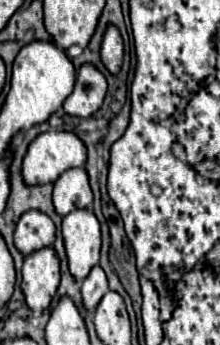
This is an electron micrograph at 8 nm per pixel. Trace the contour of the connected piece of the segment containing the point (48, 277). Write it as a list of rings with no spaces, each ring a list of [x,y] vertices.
[[[52,247],[40,249],[24,259],[22,293],[26,307],[40,315],[50,307],[60,283],[60,261]]]

